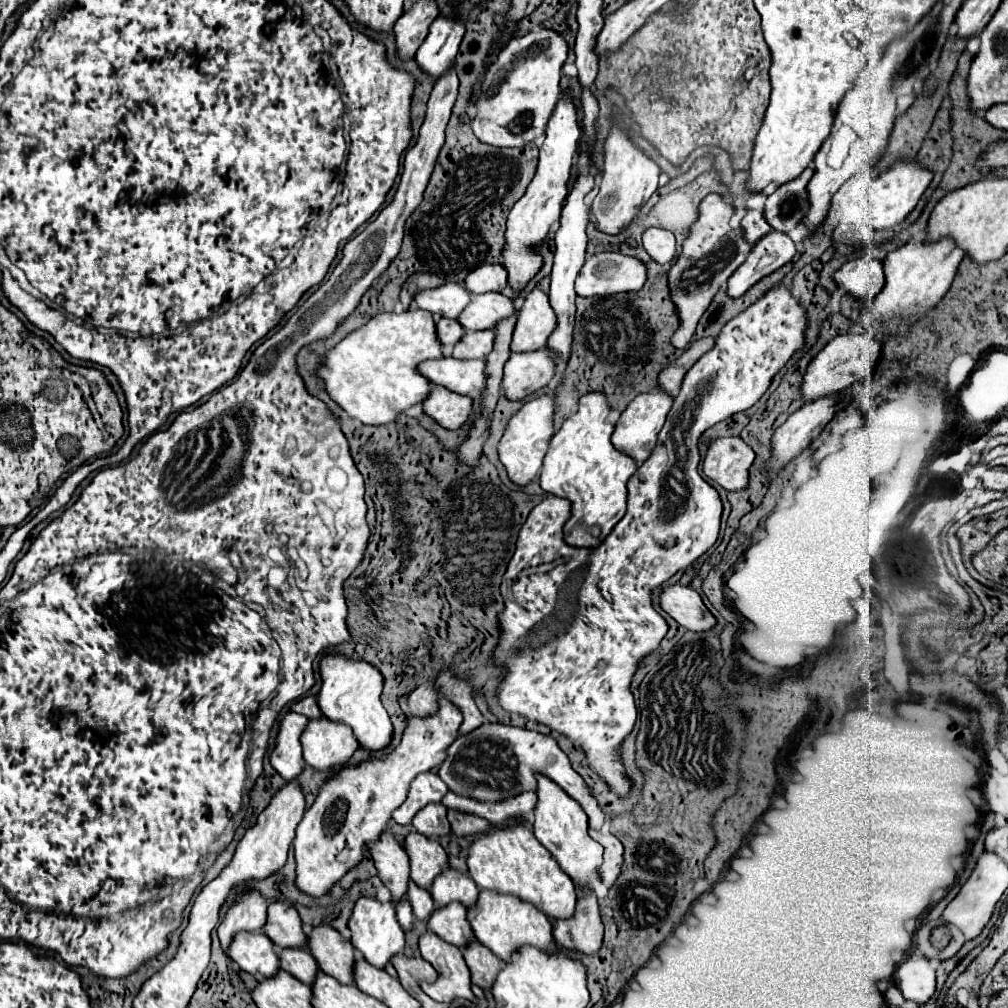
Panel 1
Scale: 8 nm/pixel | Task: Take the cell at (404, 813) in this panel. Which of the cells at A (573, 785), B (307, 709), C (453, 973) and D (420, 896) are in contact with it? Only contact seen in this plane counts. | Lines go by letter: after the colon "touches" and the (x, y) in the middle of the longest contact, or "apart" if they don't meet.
A: touches (443, 781)
B: apart
C: apart
D: apart

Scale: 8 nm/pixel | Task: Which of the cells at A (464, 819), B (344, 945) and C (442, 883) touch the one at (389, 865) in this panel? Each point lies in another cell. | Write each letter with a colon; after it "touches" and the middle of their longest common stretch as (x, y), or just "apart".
A: apart
B: apart
C: apart

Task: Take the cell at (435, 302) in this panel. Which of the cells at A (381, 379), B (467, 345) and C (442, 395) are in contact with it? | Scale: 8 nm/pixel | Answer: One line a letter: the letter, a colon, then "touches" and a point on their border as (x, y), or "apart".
A: touches (423, 309)
B: apart
C: apart

